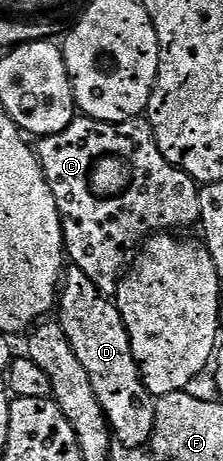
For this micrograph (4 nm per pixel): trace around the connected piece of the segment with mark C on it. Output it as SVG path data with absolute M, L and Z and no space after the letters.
M77 117L62 133L43 136L34 150L60 210L67 258L71 266L82 269L94 281L103 295L115 296L116 286L145 241L161 233L179 232L179 227L195 228L199 224L200 187L181 167L170 165L162 157L147 118L107 123Z

